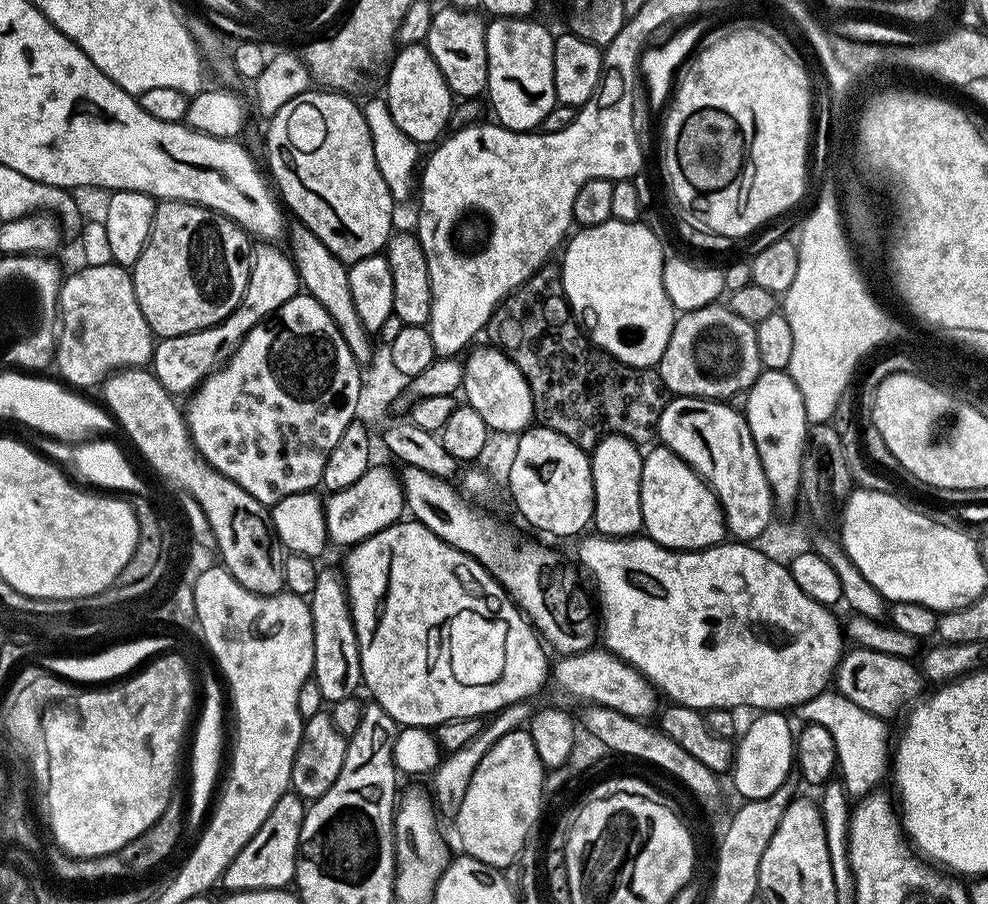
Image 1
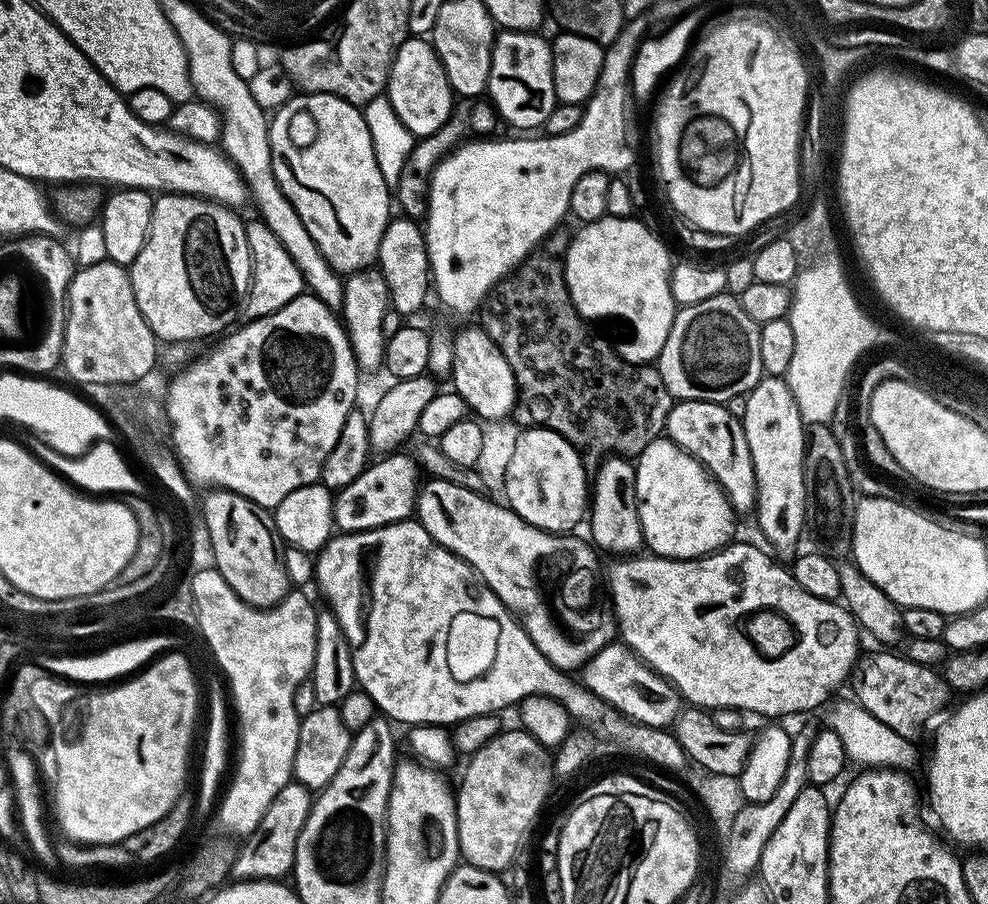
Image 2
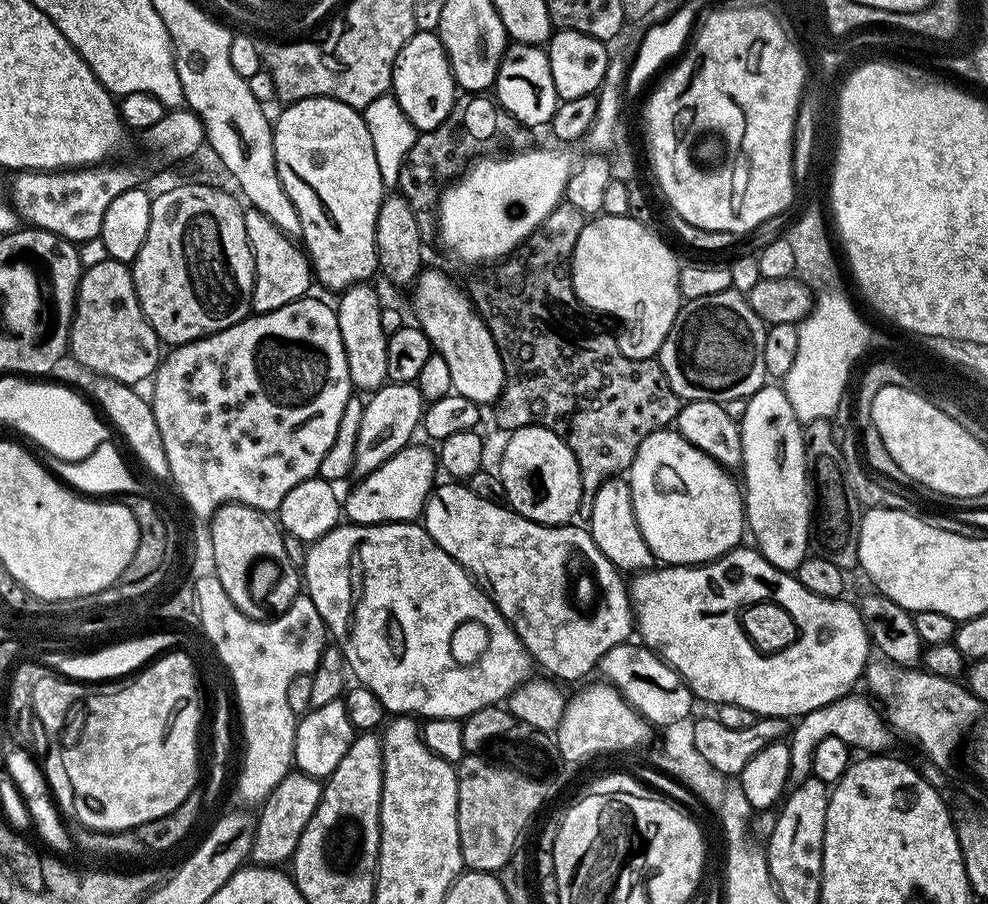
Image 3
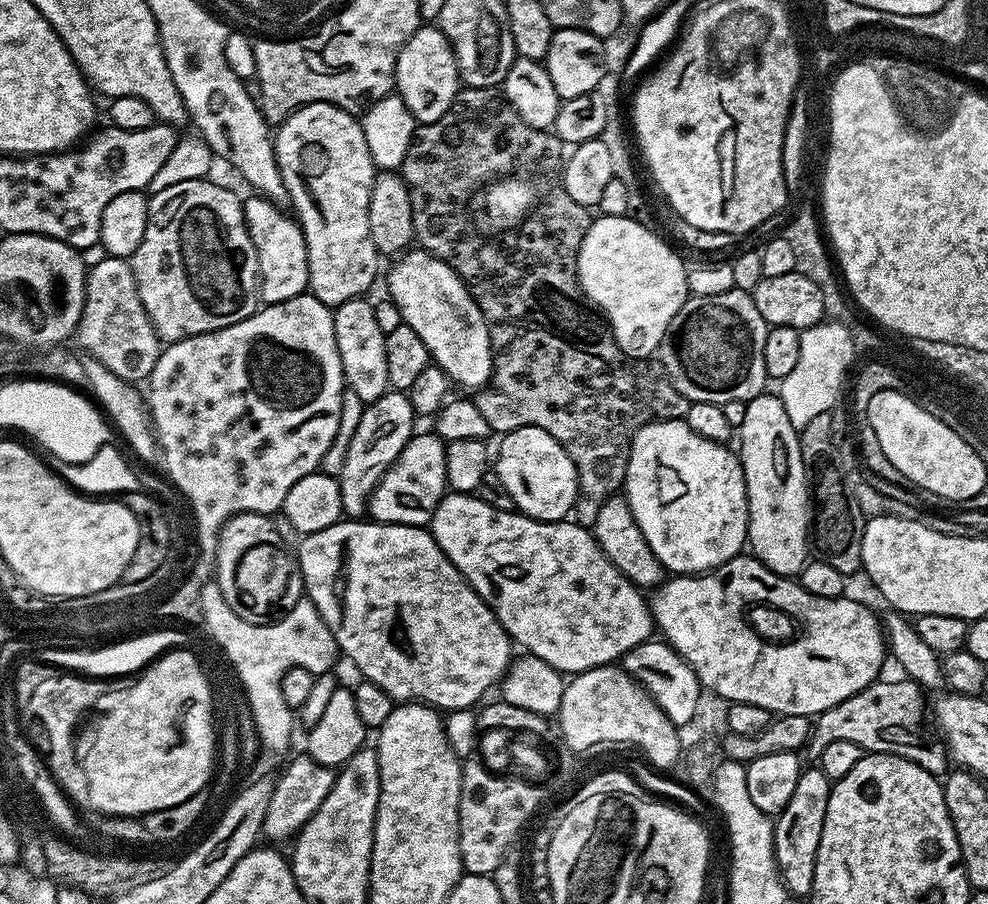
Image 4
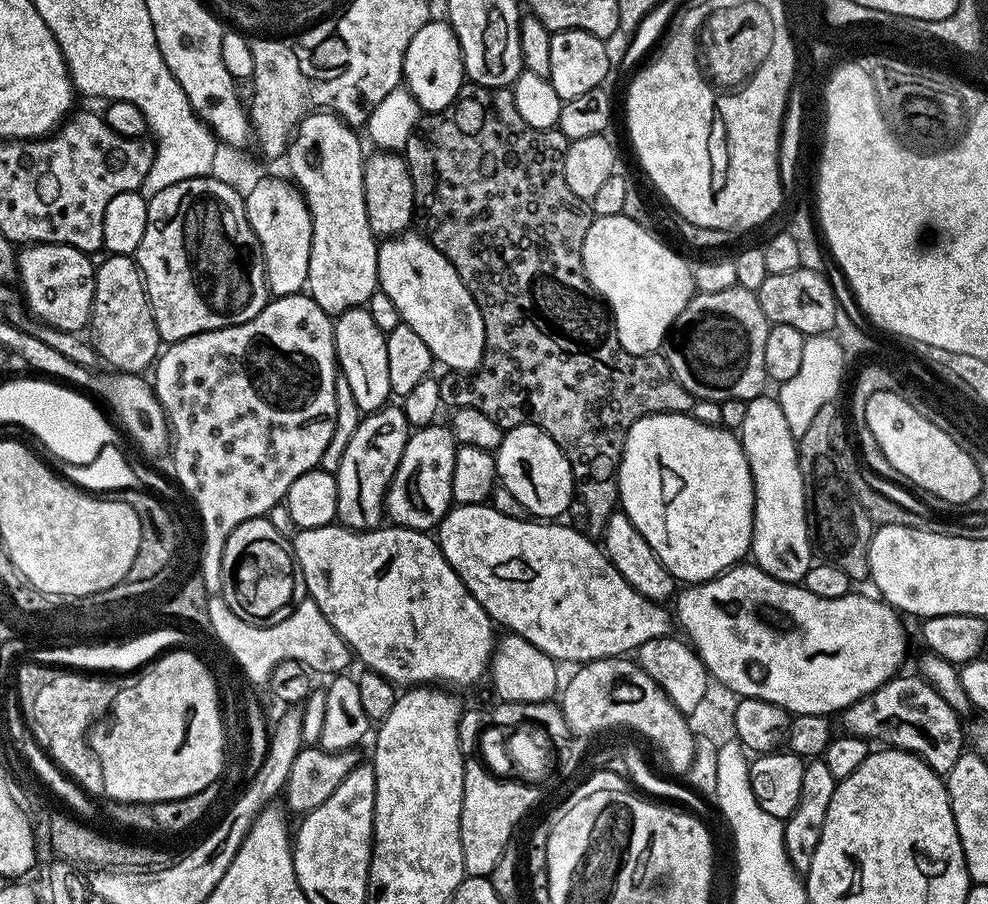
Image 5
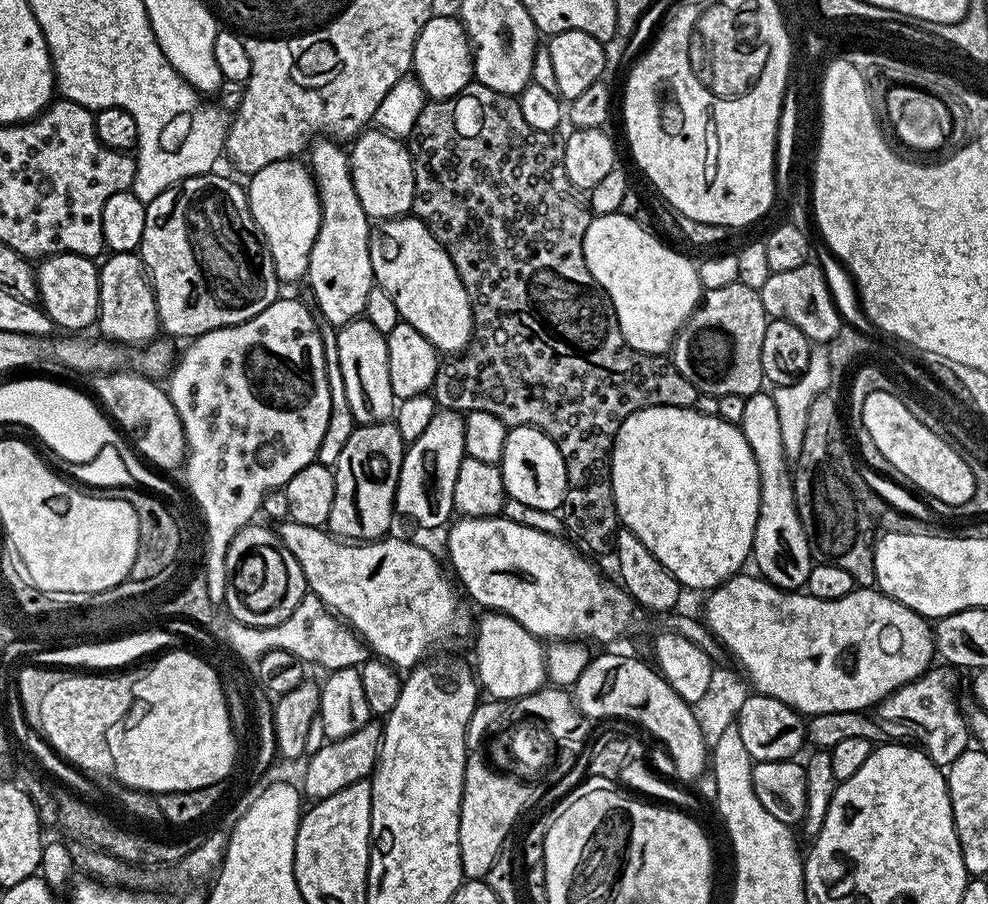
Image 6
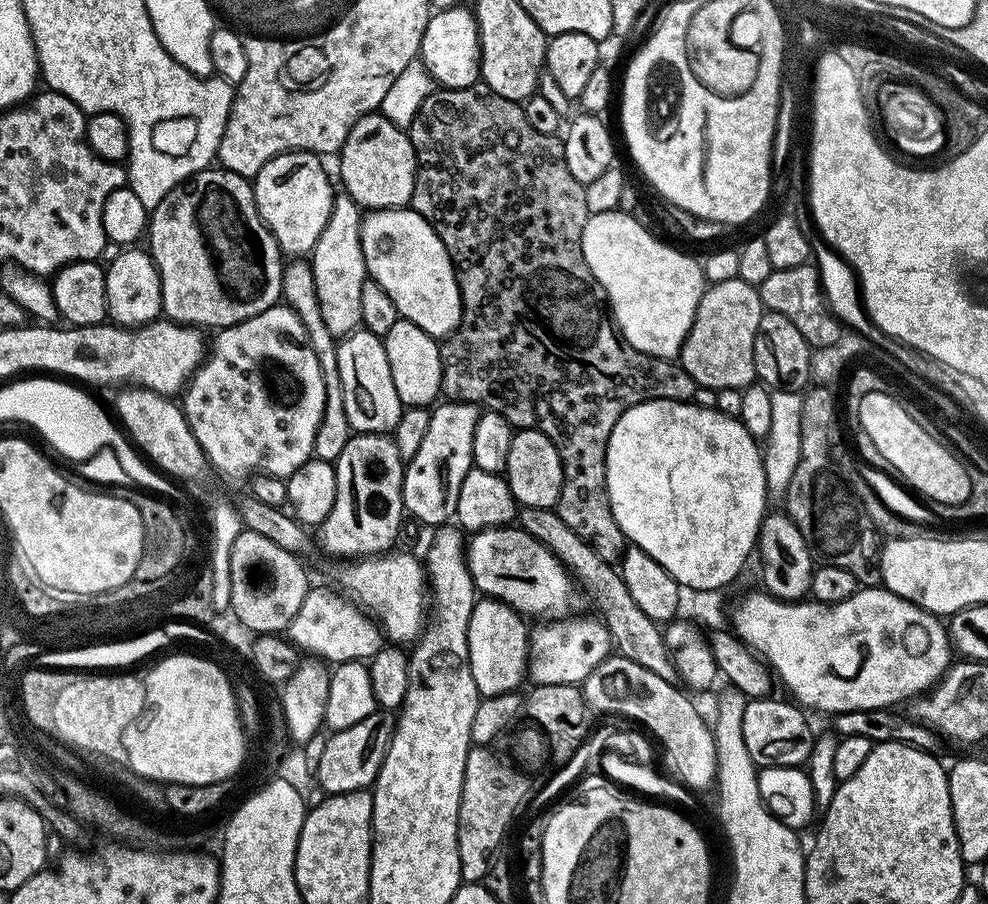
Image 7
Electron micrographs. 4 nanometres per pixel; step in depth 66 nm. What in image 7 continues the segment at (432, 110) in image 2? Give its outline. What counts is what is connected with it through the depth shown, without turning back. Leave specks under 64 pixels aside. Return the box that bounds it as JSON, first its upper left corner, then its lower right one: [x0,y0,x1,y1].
[419,7,480,89]

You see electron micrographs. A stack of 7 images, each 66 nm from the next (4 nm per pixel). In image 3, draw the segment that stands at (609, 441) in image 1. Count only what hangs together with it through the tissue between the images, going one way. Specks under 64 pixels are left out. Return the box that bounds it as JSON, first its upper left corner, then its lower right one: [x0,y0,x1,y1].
[586,478,654,574]

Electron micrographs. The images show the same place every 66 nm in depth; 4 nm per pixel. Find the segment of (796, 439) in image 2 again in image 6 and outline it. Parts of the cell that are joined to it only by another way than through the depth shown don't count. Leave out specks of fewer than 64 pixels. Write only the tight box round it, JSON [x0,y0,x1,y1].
[738,390,814,590]

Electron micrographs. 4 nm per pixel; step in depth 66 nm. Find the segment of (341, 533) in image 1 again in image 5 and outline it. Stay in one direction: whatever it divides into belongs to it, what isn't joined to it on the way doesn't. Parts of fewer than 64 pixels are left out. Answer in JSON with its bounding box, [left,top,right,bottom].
[384,422,458,532]

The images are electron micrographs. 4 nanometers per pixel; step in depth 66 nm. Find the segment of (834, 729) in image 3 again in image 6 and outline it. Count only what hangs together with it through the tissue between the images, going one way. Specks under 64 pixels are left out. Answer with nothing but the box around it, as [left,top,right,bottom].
[874,666,970,766]

